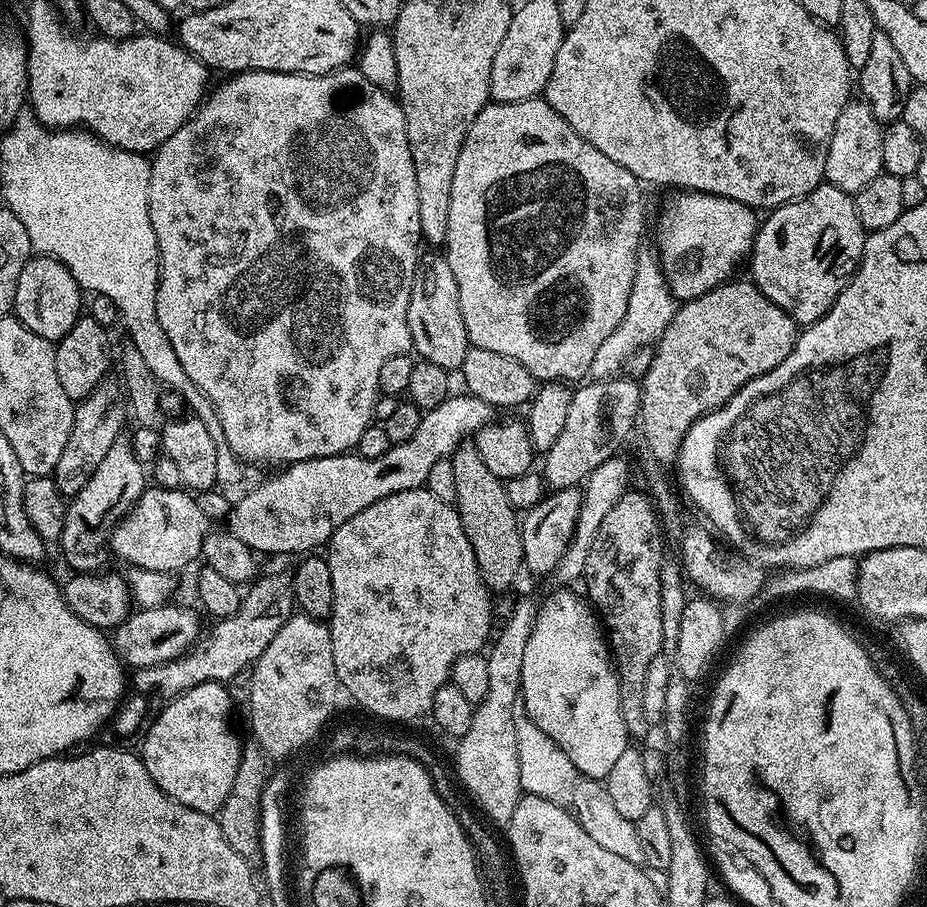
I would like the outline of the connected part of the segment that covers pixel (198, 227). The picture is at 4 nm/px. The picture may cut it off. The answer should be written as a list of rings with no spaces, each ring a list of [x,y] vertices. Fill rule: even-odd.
[[[349,66],[349,67],[346,67],[346,68],[337,68],[337,69],[336,69],[336,71],[334,71],[334,72],[327,72],[327,73],[326,73],[326,74],[318,74],[318,75],[317,75],[317,76],[311,76],[311,75],[310,75],[310,74],[302,74],[302,73],[301,73],[301,72],[257,72],[257,71],[255,71],[255,70],[253,70],[253,71],[250,71],[250,72],[237,72],[237,73],[235,73],[235,74],[232,74],[232,75],[229,75],[229,76],[228,76],[228,77],[227,77],[227,79],[225,79],[225,80],[228,80],[228,81],[226,81],[226,82],[225,82],[225,84],[220,84],[220,85],[218,85],[218,86],[217,86],[217,88],[216,88],[216,89],[214,89],[214,88],[215,88],[215,87],[213,87],[213,88],[212,88],[212,89],[211,89],[211,91],[209,91],[209,92],[208,92],[208,93],[207,93],[207,96],[206,96],[206,99],[205,99],[205,100],[204,100],[204,101],[203,101],[203,103],[201,103],[201,105],[200,105],[200,107],[199,107],[199,108],[197,108],[197,109],[196,109],[196,113],[194,113],[194,114],[193,114],[193,115],[192,115],[192,117],[191,117],[191,118],[189,118],[189,119],[188,119],[188,121],[187,121],[187,122],[186,122],[186,123],[185,123],[185,124],[183,124],[183,125],[182,125],[182,126],[181,126],[181,127],[180,127],[180,128],[179,128],[179,129],[178,129],[178,130],[174,130],[174,134],[170,134],[170,138],[166,138],[166,142],[162,142],[162,146],[161,146],[161,147],[160,147],[160,148],[157,148],[157,149],[156,149],[156,151],[155,151],[155,153],[154,153],[154,155],[153,155],[153,156],[152,156],[152,157],[151,157],[151,162],[152,162],[152,173],[151,173],[151,174],[150,174],[150,190],[149,190],[149,191],[148,191],[148,205],[149,205],[149,206],[150,206],[150,226],[154,226],[154,238],[155,238],[155,239],[156,239],[156,241],[157,241],[157,242],[158,242],[158,250],[159,250],[159,251],[160,251],[160,281],[159,281],[159,282],[158,282],[158,286],[157,286],[157,287],[156,287],[156,309],[157,309],[157,310],[158,310],[158,322],[159,322],[159,324],[160,324],[160,325],[161,325],[161,326],[162,326],[162,330],[166,330],[166,338],[170,338],[170,342],[171,342],[171,343],[172,343],[172,345],[173,345],[173,346],[174,346],[174,354],[178,354],[178,360],[179,360],[179,362],[181,362],[181,364],[182,364],[182,368],[183,368],[183,369],[184,369],[184,370],[186,370],[186,374],[187,374],[187,376],[188,376],[188,377],[189,377],[189,378],[190,378],[190,380],[191,380],[191,381],[192,381],[192,382],[194,382],[194,384],[195,384],[195,385],[196,385],[196,386],[198,386],[198,388],[199,388],[199,389],[202,389],[202,391],[203,391],[203,392],[204,392],[204,393],[205,393],[205,394],[206,394],[206,396],[207,396],[207,398],[208,398],[208,400],[209,400],[209,401],[210,401],[210,402],[211,402],[211,404],[212,404],[212,405],[214,405],[214,407],[215,407],[215,410],[216,410],[216,413],[217,413],[217,414],[218,414],[218,416],[219,416],[219,422],[220,422],[220,423],[222,423],[222,428],[223,428],[223,433],[224,433],[224,434],[225,434],[225,435],[226,435],[226,440],[227,440],[227,441],[228,441],[228,442],[230,442],[230,448],[231,448],[231,450],[232,450],[232,452],[233,452],[233,453],[235,453],[235,455],[236,455],[236,456],[237,456],[237,457],[239,457],[239,458],[240,458],[240,459],[241,459],[241,461],[244,461],[244,462],[247,462],[247,463],[248,463],[248,461],[250,461],[250,462],[282,462],[282,463],[281,463],[281,464],[289,464],[289,463],[296,463],[296,462],[298,462],[298,461],[300,461],[300,460],[312,460],[312,459],[314,459],[314,458],[315,458],[315,457],[316,457],[316,456],[339,456],[339,455],[341,455],[341,454],[344,454],[344,453],[347,453],[347,452],[348,452],[348,451],[349,451],[349,450],[352,450],[352,449],[355,449],[355,446],[356,446],[356,438],[357,438],[357,435],[358,435],[358,423],[357,423],[357,424],[356,424],[356,408],[368,408],[368,409],[371,409],[371,408],[372,408],[372,407],[373,407],[373,405],[375,405],[375,402],[376,402],[376,398],[377,398],[377,395],[378,395],[378,393],[379,393],[379,390],[380,390],[380,387],[379,387],[379,386],[378,386],[378,370],[382,370],[382,366],[383,366],[383,365],[384,365],[384,363],[386,363],[386,358],[394,358],[394,357],[395,357],[395,356],[402,356],[402,355],[405,355],[405,353],[407,353],[407,352],[408,352],[408,351],[409,351],[409,349],[411,349],[411,348],[412,348],[412,339],[411,339],[411,338],[410,338],[410,330],[409,330],[409,329],[408,329],[408,323],[407,323],[407,322],[406,322],[406,310],[407,310],[407,309],[408,309],[408,303],[409,303],[409,302],[410,302],[410,290],[411,290],[411,289],[412,289],[412,279],[413,279],[413,278],[414,278],[414,274],[415,274],[415,273],[416,273],[416,262],[417,262],[417,259],[418,259],[418,249],[419,249],[419,248],[420,248],[420,247],[421,247],[421,245],[420,245],[420,246],[419,246],[419,244],[422,244],[422,237],[421,237],[421,234],[420,234],[420,223],[419,223],[419,222],[418,222],[418,181],[416,181],[416,179],[414,179],[414,162],[413,162],[413,161],[412,161],[412,159],[411,159],[411,158],[410,158],[410,142],[409,142],[409,141],[408,141],[408,139],[407,139],[407,138],[406,138],[406,114],[405,114],[405,113],[404,113],[404,111],[403,111],[403,110],[402,110],[402,106],[401,106],[401,105],[400,105],[400,102],[399,102],[399,99],[397,99],[397,97],[396,97],[396,96],[395,96],[395,95],[393,95],[393,93],[390,93],[390,92],[383,92],[383,91],[382,91],[382,90],[378,90],[378,86],[374,86],[374,82],[366,82],[366,78],[365,78],[365,77],[364,77],[364,76],[363,76],[363,75],[362,75],[362,74],[361,74],[361,73],[360,73],[360,70],[359,70],[359,67],[356,67],[356,66]]]

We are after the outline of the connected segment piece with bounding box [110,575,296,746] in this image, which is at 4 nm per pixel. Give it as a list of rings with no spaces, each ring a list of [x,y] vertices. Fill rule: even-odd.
[[[287,575],[263,576],[247,589],[249,592],[245,591],[241,595],[238,610],[234,610],[234,614],[230,614],[225,620],[216,620],[213,628],[209,632],[207,629],[203,639],[191,650],[170,662],[162,662],[149,668],[137,668],[131,673],[130,695],[126,702],[121,703],[110,721],[110,729],[112,728],[113,734],[120,739],[117,741],[133,744],[132,746],[143,744],[145,734],[156,721],[157,712],[165,708],[169,700],[211,680],[229,682],[228,680],[234,679],[239,672],[247,673],[251,669],[262,650],[270,646],[274,634],[278,634],[278,630],[286,626],[296,608],[296,600],[292,596],[292,582]]]

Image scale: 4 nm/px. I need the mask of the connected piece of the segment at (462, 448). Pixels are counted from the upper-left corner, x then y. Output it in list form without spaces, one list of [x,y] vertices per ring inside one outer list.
[[[475,439],[461,440],[450,459],[454,466],[454,507],[460,514],[462,530],[466,530],[466,538],[474,550],[480,577],[493,593],[504,592],[524,568],[517,509],[510,506],[510,498],[504,489],[505,481],[490,474],[486,462],[482,462]]]

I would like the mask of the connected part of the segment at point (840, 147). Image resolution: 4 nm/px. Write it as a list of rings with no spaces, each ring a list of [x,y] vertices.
[[[863,98],[849,99],[846,106],[842,106],[842,114],[838,114],[838,122],[834,122],[834,134],[830,134],[830,146],[826,150],[826,170],[824,171],[825,181],[833,184],[838,190],[855,194],[862,190],[874,178],[878,178],[884,171],[882,166],[882,134],[884,128],[878,118],[874,118],[874,110],[870,110],[868,103]]]

